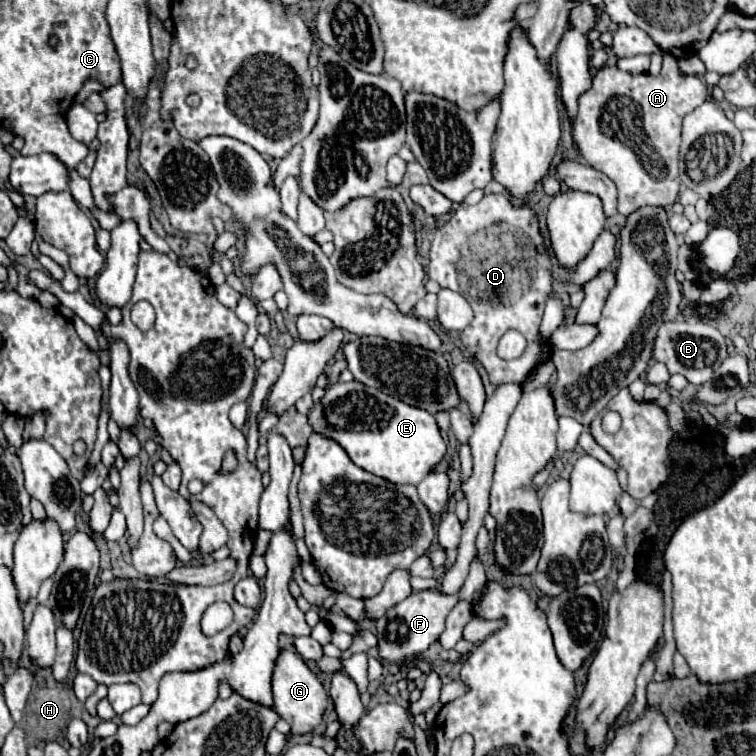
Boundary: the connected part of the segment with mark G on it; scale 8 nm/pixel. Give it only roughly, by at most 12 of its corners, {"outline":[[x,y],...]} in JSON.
{"outline":[[280,652],[274,710],[292,734],[322,722],[328,694],[298,654]]}

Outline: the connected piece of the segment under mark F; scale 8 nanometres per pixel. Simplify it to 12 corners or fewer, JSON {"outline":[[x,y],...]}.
{"outline":[[410,594],[376,620],[378,654],[398,664],[430,648],[458,602]]}

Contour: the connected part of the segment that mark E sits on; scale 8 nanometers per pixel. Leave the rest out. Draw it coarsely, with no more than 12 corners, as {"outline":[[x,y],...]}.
{"outline":[[356,380],[314,404],[314,432],[392,484],[446,456],[432,414]]}

